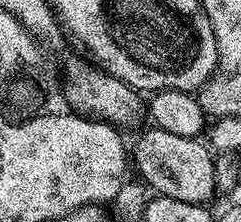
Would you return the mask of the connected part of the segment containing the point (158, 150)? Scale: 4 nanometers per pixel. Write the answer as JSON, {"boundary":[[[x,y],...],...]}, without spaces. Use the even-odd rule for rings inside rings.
{"boundary":[[[147,128],[147,133],[138,137],[138,142],[132,145],[132,165],[138,168],[138,173],[154,188],[155,194],[172,199],[184,199],[184,203],[196,203],[206,205],[209,197],[216,193],[214,183],[214,159],[215,154],[197,137],[185,137],[184,135],[172,135],[172,131]]]}

